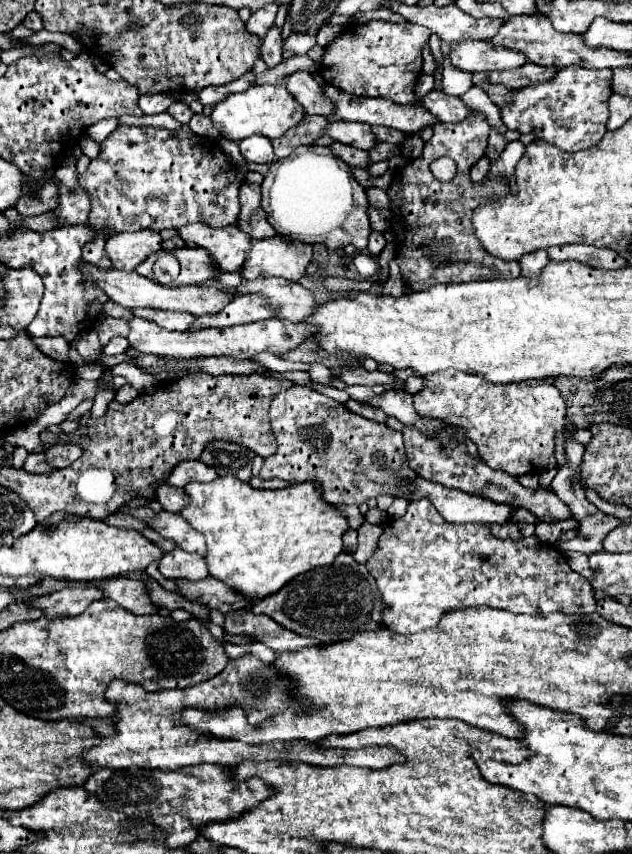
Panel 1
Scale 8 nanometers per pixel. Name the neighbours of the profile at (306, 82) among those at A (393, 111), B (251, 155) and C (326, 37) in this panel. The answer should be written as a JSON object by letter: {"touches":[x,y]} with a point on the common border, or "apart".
{"A":{"touches":[330,100]},"B":"apart","C":"apart"}

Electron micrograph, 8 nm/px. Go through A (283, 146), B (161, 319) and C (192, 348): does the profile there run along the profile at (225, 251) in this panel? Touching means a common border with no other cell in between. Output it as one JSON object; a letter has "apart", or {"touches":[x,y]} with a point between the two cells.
{"A":"apart","B":"apart","C":"apart"}

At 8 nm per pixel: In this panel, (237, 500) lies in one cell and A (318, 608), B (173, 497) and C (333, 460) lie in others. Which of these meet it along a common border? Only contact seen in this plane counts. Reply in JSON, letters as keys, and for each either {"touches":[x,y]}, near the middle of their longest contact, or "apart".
{"A":{"touches":[297,575]},"B":{"touches":[188,500]},"C":{"touches":[327,502]}}

